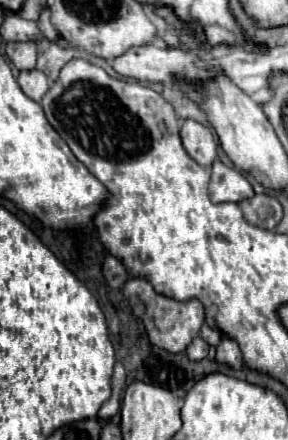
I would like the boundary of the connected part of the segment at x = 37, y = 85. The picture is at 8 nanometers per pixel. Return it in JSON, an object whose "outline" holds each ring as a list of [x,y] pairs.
{"outline":[[[22,70],[20,76],[18,76],[18,84],[20,84],[22,92],[24,92],[28,98],[36,100],[36,102],[40,102],[42,96],[44,96],[44,94],[48,92],[48,88],[50,88],[46,74],[40,72],[40,70]]]}

